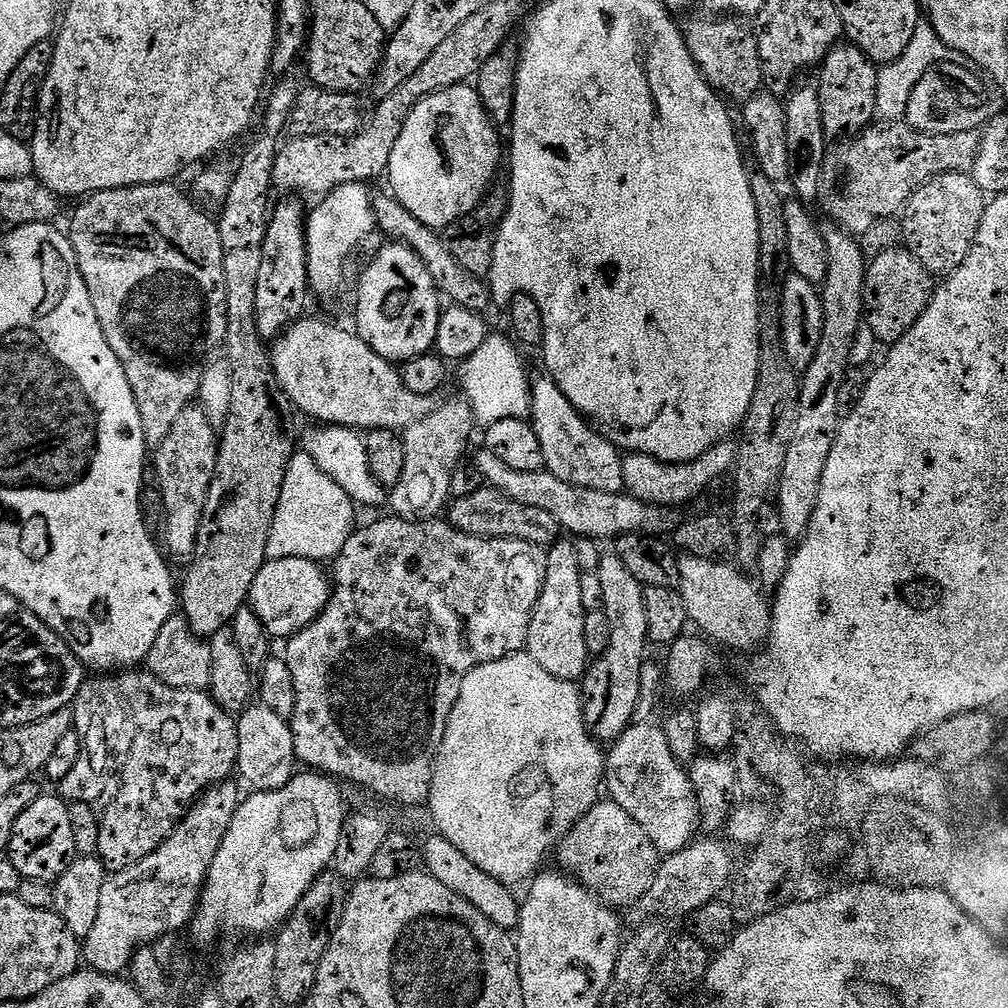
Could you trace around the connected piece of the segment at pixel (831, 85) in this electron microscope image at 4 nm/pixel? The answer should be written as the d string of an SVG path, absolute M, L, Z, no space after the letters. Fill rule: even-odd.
M837 46L819 69L820 110L825 137L855 138L873 123L876 113L877 65L855 46ZM872 120L872 121L871 121Z

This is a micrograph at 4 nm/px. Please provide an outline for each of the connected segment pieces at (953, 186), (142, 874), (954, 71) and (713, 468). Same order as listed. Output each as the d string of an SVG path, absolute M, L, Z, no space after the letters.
M943 172L916 189L904 206L904 240L909 252L930 274L951 274L962 266L970 254L978 226L984 217L985 193L971 175L963 172Z
M232 778L215 784L189 808L188 815L158 850L134 866L113 871L101 888L97 918L108 920L108 916L112 916L112 920L116 920L116 916L120 916L120 920L152 920L148 908L124 908L124 904L160 904L160 908L168 912L168 920L191 921L200 902L200 893L204 891L210 862L214 854L218 854L226 830L240 808L240 789L241 785Z
M952 68L949 72L927 72L914 86L906 113L907 127L916 132L928 132L931 136L945 136L959 132L975 132L983 129L992 119L994 109L988 92L964 68Z
M731 439L723 440L718 446L706 450L696 460L688 464L664 464L655 456L645 454L632 454L623 461L622 476L628 479L627 491L643 500L646 504L654 504L661 510L676 508L679 504L688 504L695 496L700 496L715 480L720 480L724 475L733 471L736 463L737 445Z

